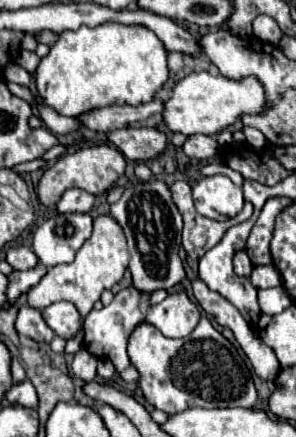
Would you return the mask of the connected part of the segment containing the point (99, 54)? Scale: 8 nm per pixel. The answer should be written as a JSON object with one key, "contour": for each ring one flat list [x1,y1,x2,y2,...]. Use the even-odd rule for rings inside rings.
{"contour":[[105,22,95,28,81,26,79,30,63,32,51,46,51,52,41,58,35,72,41,102,73,118,85,110,109,104,137,106,151,102,167,78,167,50,155,32,145,26,125,26,119,22]]}

